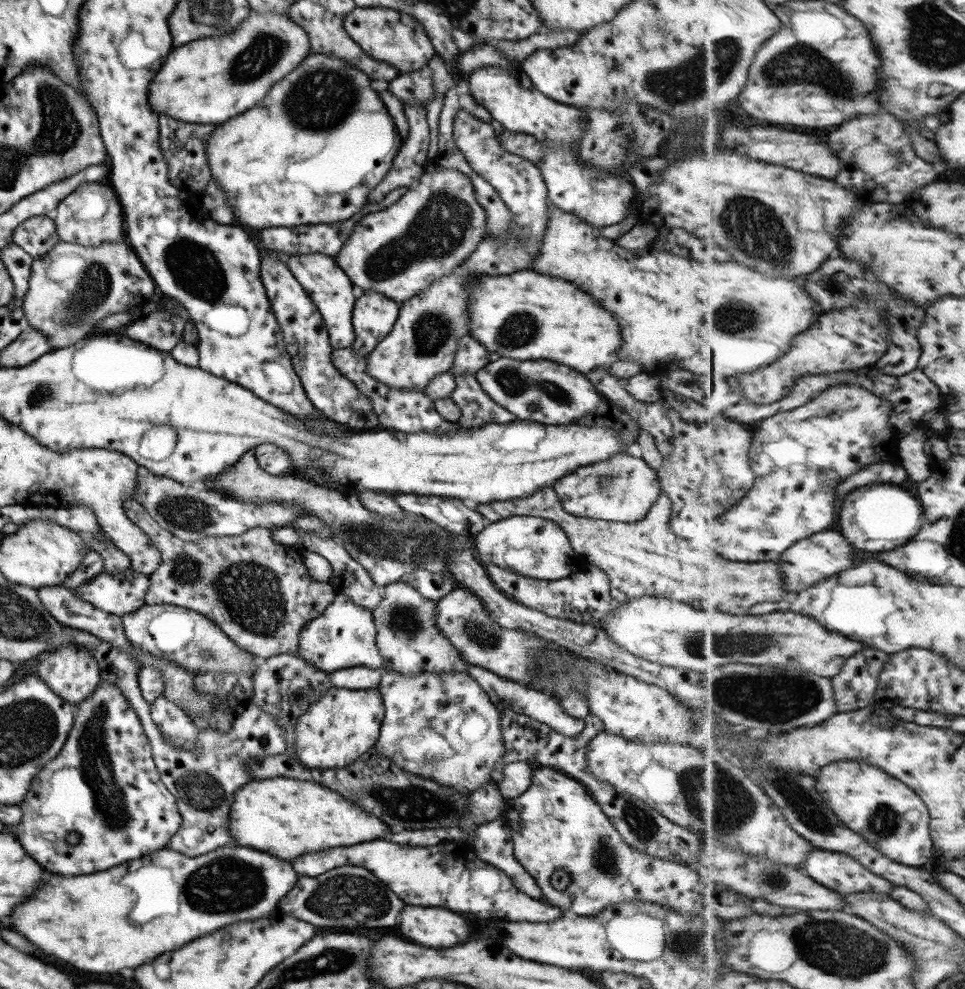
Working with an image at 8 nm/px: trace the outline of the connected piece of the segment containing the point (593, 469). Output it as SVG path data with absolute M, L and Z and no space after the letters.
M615 453L605 460L578 466L553 484L562 509L574 517L585 517L607 522L633 523L641 520L661 491L656 471L641 458L627 453Z

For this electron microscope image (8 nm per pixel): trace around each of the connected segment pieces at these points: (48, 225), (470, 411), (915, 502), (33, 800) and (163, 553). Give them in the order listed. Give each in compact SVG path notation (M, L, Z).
M52 215L32 216L13 229L11 240L35 260L60 241L55 229Z
M462 374L454 379L456 385L449 398L460 410L457 420L460 427L479 427L489 422L503 424L516 419L481 390L473 374Z
M873 483L848 494L838 513L838 529L855 547L867 552L892 551L917 536L927 520L924 506L904 485Z
M100 678L95 690L84 701L81 701L73 708L74 717L72 727L68 732L61 750L52 760L47 761L43 769L40 769L39 773L31 779L27 794L25 794L23 801L18 805L22 812L22 817L21 822L15 826L15 832L13 834L17 834L17 840L19 840L21 848L39 866L43 866L49 872L59 872L59 874L93 874L93 872L99 872L99 870L107 870L107 868L111 868L115 864L123 864L123 862L135 860L165 847L179 828L182 820L173 796L159 781L159 774L152 761L149 741L145 736L142 724L139 722L137 715L128 704L129 702L127 702L127 699L121 694L117 686Z
M138 502L129 504L129 518L145 532L161 557L159 567L148 575L144 604L180 606L198 612L216 623L229 640L259 661L275 655L294 654L301 627L319 616L337 595L328 582L315 582L307 575L303 550L273 542L268 528L258 526L233 537L205 536L200 540L181 540L163 530L147 512L143 512Z

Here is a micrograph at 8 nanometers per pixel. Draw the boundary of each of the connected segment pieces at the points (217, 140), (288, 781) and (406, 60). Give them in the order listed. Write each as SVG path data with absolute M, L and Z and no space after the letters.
M328 54L307 55L289 74L271 85L269 91L259 104L245 110L241 114L228 118L225 122L216 124L204 144L205 158L208 169L216 186L224 192L224 198L230 206L235 220L239 220L241 226L251 228L269 228L269 226L294 227L299 225L330 224L341 220L351 219L352 216L367 203L369 190L381 182L385 172L391 168L391 160L399 150L401 140L397 134L396 126L384 107L383 101L371 88L371 80L358 68L350 67L340 58L334 58Z
M283 776L247 782L235 791L228 812L228 830L233 845L261 850L281 860L293 860L305 852L385 838L387 832L383 822L321 784Z
M355 7L345 15L342 22L347 36L359 45L359 48L373 60L384 62L401 73L409 73L426 67L428 60L436 54L429 37L419 22L410 14L387 7Z

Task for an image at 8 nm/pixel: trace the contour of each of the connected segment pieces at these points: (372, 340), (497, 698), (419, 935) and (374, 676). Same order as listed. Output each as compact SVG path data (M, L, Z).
M363 291L354 300L351 325L354 339L350 349L355 355L369 355L373 347L391 331L399 304L385 296Z
M466 664L465 672L467 672L473 680L477 681L477 684L485 691L485 694L487 694L488 700L493 703L493 706L496 706L498 711L504 708L516 711L517 714L523 714L541 724L546 724L551 730L563 736L575 736L578 732L581 732L581 729L584 727L583 720L565 714L556 701L556 698L545 694L545 692L515 682L514 680L509 680L508 678L501 678L501 676L497 676L481 667Z
M404 905L399 920L401 936L419 946L451 948L467 940L467 924L451 910Z
M363 665L341 668L333 672L327 672L328 683L331 687L361 690L377 687L380 681L379 671L376 668L367 668Z

